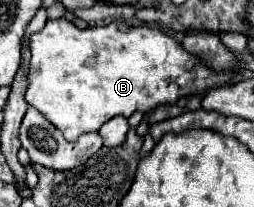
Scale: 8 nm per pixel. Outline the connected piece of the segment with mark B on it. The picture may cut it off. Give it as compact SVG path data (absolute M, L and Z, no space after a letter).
M64 17L48 19L42 31L30 35L30 53L26 101L56 125L64 133L66 141L76 141L82 133L98 131L116 115L130 117L134 111L146 113L162 103L174 103L182 95L206 93L210 85L232 77L232 71L216 73L208 69L198 57L186 53L180 43L156 27L132 27L128 31L120 31L116 25L104 25L78 29Z

